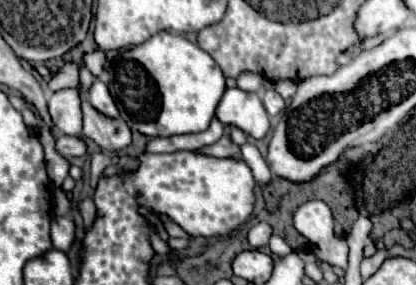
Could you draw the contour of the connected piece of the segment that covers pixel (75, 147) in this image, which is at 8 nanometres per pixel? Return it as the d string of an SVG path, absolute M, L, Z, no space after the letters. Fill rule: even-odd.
M58 136L56 138L56 152L62 154L64 158L70 158L70 156L84 156L86 152L86 144L80 140L80 138L74 138L74 136Z

